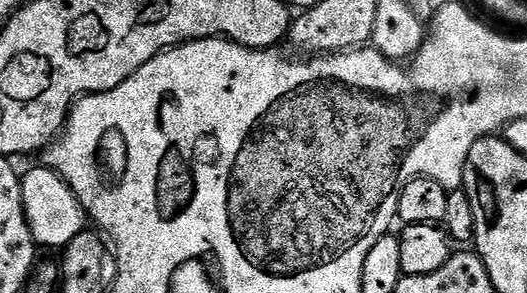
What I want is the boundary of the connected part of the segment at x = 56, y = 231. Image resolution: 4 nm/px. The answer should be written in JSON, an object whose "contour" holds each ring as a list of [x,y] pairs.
{"contour":[[[38,163],[34,169],[21,173],[21,190],[23,191],[23,211],[31,227],[33,241],[42,250],[64,250],[75,239],[75,235],[86,232],[85,209],[77,198],[77,193],[64,181],[65,177],[53,169]]]}

